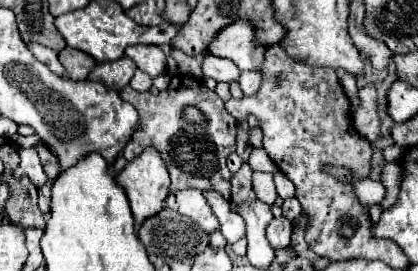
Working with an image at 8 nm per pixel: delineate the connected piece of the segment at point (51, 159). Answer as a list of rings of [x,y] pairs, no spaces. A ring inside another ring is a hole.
[[[40,142],[38,146],[38,154],[40,154],[40,160],[42,160],[42,166],[44,166],[44,172],[48,174],[48,178],[50,178],[50,182],[54,182],[54,178],[58,176],[58,172],[60,172],[60,164],[58,164],[58,156],[44,144],[44,142]]]

